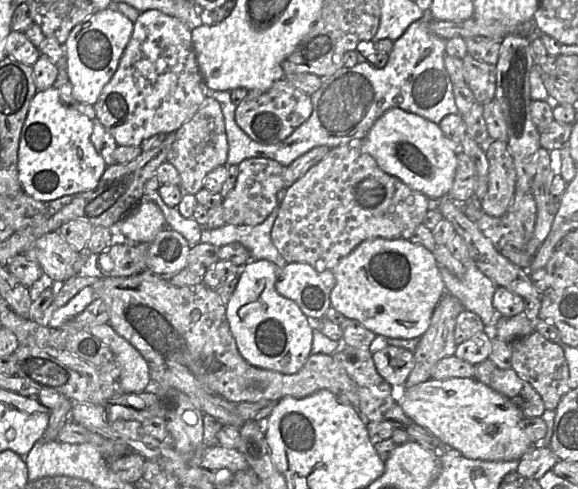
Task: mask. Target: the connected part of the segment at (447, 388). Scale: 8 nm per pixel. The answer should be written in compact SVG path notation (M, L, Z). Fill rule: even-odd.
M473 378L429 379L411 388L397 390L397 402L412 422L429 430L445 446L469 459L484 461L520 460L534 444L521 427L523 415L506 396Z

